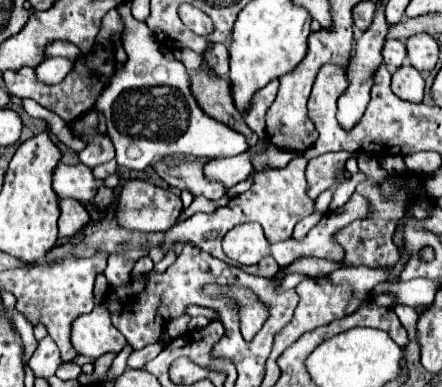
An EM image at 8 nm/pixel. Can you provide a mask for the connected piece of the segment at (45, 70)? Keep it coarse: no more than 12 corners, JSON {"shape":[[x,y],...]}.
{"shape":[[48,58],[36,74],[44,84],[58,84],[72,70],[68,58]]}

